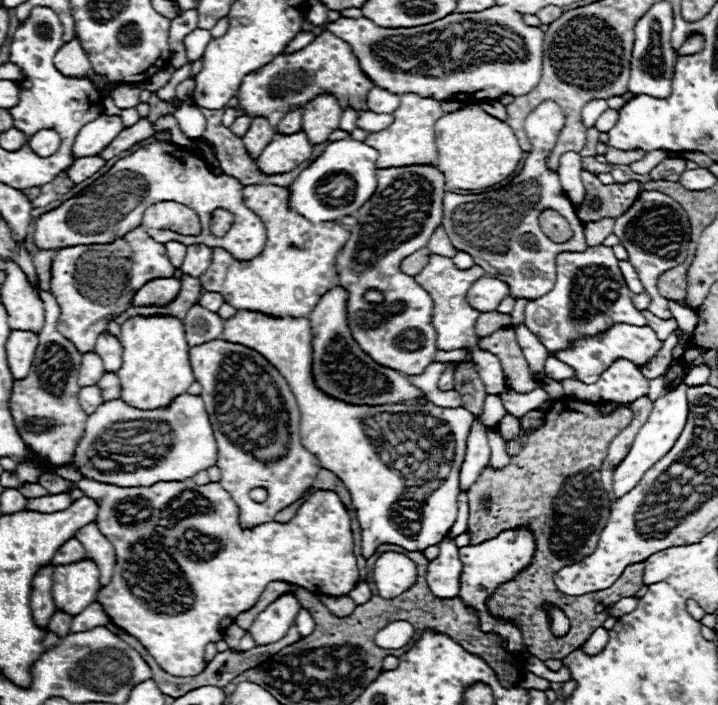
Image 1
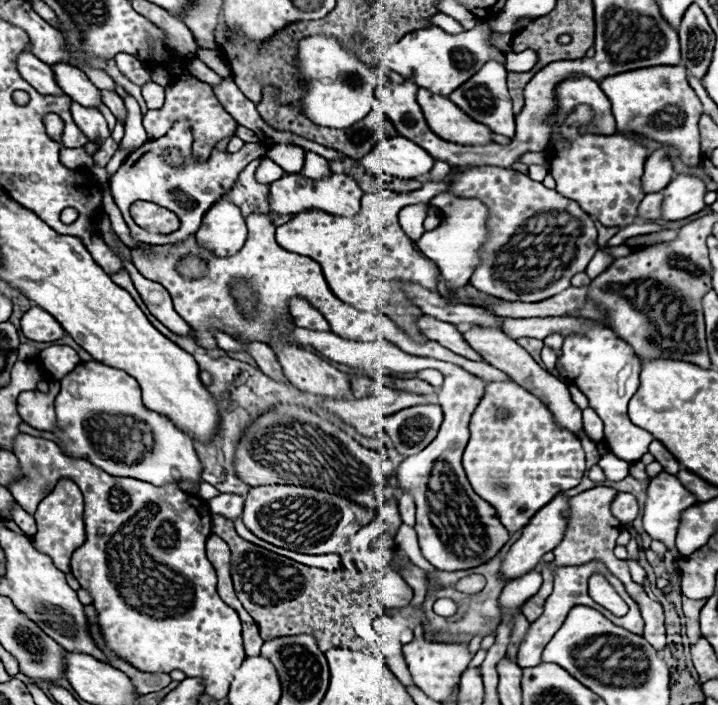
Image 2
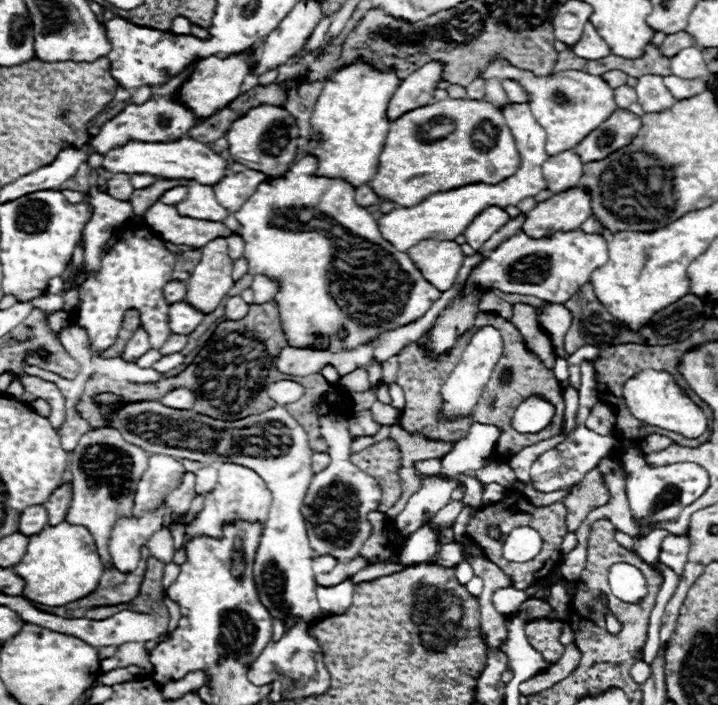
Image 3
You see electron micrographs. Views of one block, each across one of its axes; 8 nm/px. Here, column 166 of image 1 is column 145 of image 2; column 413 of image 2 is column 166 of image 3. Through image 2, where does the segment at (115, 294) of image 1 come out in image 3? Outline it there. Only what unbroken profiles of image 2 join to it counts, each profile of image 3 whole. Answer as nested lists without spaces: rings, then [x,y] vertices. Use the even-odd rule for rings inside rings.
[[[170,334],[166,344],[160,348],[160,354],[172,354],[172,352],[180,352],[186,346],[188,338],[184,334]]]

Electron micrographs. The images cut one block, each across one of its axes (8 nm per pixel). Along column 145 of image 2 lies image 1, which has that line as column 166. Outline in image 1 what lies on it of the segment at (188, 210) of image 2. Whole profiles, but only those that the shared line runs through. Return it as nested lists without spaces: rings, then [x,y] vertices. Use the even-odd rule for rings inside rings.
[[[152,142],[148,144],[148,148],[140,148],[134,154],[118,160],[104,176],[92,182],[78,196],[66,200],[56,210],[50,210],[40,218],[36,218],[34,242],[42,250],[50,250],[50,248],[56,250],[56,248],[66,248],[76,244],[108,244],[128,234],[132,228],[138,228],[142,224],[142,214],[150,204],[172,200],[192,208],[198,214],[202,222],[202,234],[184,236],[172,230],[150,228],[148,234],[156,242],[166,244],[170,240],[178,240],[186,246],[188,244],[206,244],[208,248],[220,246],[220,248],[226,248],[236,260],[246,262],[256,258],[264,250],[266,228],[260,222],[260,218],[246,208],[242,200],[242,190],[244,186],[236,178],[230,178],[226,174],[216,176],[208,168],[208,164],[204,164],[204,158],[194,150],[176,148],[174,144]],[[218,208],[234,214],[234,224],[224,238],[218,238],[210,232],[212,212]]]

